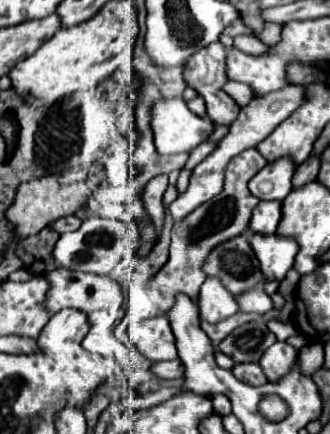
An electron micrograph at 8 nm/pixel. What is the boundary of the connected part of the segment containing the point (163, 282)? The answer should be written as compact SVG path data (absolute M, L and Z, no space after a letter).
M247 149L245 153L239 153L237 157L233 157L233 161L227 165L227 171L225 171L223 191L219 195L215 195L213 199L209 199L207 203L199 205L193 213L189 213L189 217L185 217L185 221L179 221L173 227L169 261L149 283L151 299L157 303L157 307L161 311L169 311L173 307L175 293L179 293L179 291L183 291L183 293L191 295L193 299L197 299L199 285L205 281L205 275L201 273L201 265L203 265L205 257L209 255L209 249L213 245L219 245L221 241L227 241L229 237L237 237L237 235L247 231L251 211L259 203L249 193L247 183L265 165L267 165L267 161L257 153L257 149Z

